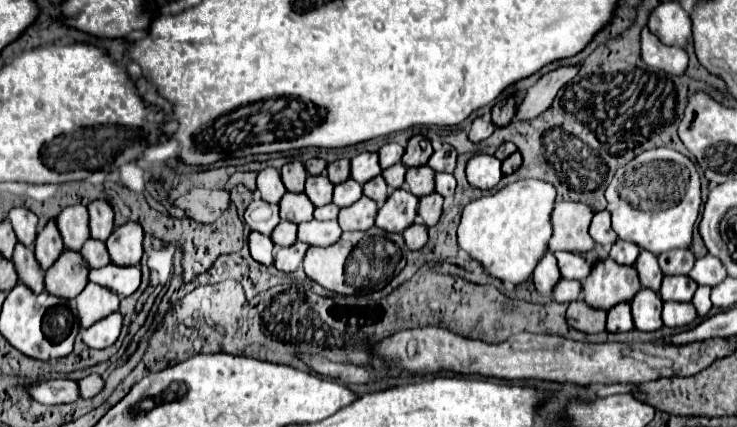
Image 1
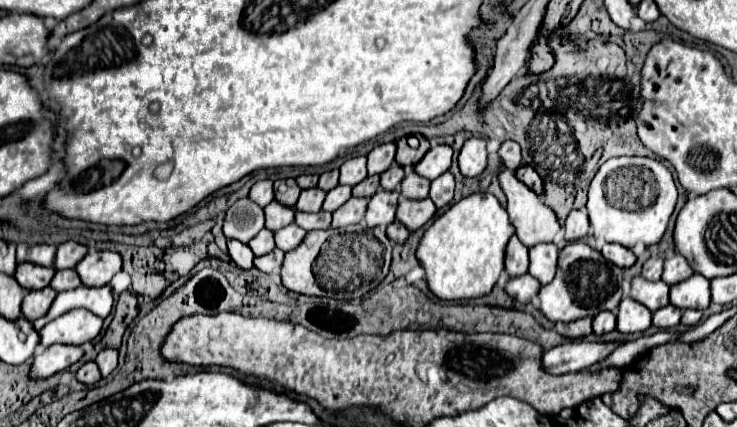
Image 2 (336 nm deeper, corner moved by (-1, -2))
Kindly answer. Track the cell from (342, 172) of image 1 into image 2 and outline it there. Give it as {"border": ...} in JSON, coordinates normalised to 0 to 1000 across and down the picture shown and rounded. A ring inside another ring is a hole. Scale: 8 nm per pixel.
{"border":[[[452,396],[452,400],[441,400],[436,415],[433,415],[433,438],[438,447],[449,447],[460,433],[460,396]]]}

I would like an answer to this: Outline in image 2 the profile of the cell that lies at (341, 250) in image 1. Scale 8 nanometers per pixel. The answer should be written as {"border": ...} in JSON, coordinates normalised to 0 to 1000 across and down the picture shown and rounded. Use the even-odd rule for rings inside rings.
{"border":[[[452,536],[444,541],[419,541],[417,555],[411,560],[411,569],[392,588],[387,597],[387,616],[384,616],[384,667],[392,681],[400,686],[411,686],[411,691],[430,691],[430,696],[444,696],[444,681],[438,681],[425,644],[425,616],[438,578],[438,569],[452,550]]]}

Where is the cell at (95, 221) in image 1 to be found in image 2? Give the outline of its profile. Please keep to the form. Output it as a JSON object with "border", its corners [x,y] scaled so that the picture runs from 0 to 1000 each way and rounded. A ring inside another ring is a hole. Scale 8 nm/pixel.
{"border":[[[88,564],[77,583],[75,602],[75,625],[77,630],[96,630],[102,625],[113,602],[118,597],[118,578],[104,569],[104,564]]]}

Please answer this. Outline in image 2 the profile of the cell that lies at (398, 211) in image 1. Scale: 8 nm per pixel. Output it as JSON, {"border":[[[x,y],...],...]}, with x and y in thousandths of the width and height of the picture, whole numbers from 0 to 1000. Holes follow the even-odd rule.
{"border":[[[514,443],[498,485],[495,518],[498,532],[525,532],[528,522],[536,518],[536,489],[541,471],[541,447],[522,447]]]}

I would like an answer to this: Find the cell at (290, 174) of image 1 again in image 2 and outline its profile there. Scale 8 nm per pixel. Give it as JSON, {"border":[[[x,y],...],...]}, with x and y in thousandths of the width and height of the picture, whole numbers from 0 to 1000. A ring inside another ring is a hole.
{"border":[[[376,419],[373,424],[373,466],[389,485],[400,485],[406,466],[408,438],[403,433],[400,419]]]}

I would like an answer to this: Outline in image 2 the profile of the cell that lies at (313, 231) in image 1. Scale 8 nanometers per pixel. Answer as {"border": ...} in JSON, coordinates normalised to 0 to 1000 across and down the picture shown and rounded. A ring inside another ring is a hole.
{"border":[[[395,522],[395,527],[373,541],[373,574],[376,574],[381,588],[395,588],[395,583],[406,578],[406,569],[414,560],[414,550],[417,550],[417,546],[414,546],[406,527]]]}

